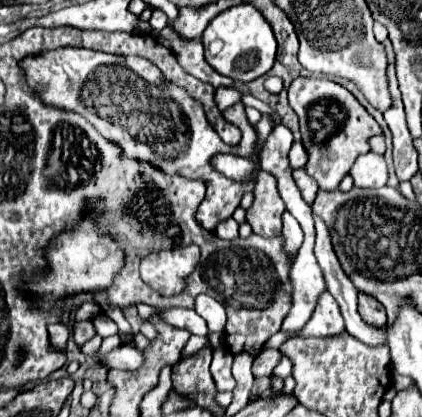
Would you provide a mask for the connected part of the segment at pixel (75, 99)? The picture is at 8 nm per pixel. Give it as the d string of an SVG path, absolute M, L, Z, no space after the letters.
M57 48L25 58L23 68L27 72L27 84L39 92L45 104L85 116L103 138L119 144L125 154L137 160L159 166L167 174L205 182L207 194L197 208L197 222L205 230L213 230L217 222L229 218L239 206L241 196L253 190L253 182L233 182L219 176L209 166L209 158L219 152L239 154L235 150L245 150L247 156L253 154L255 130L247 122L241 102L229 108L229 122L243 132L243 138L237 146L227 146L205 120L201 104L189 98L183 88L165 82L161 70L141 56L117 56L85 48Z

